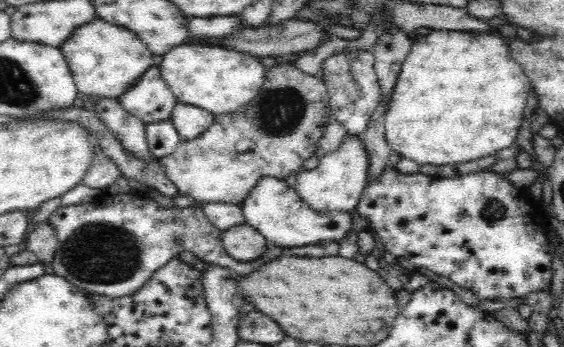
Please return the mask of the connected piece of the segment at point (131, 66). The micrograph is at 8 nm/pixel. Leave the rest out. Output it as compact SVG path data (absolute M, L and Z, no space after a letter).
M93 16L89 23L81 24L81 27L61 44L59 50L67 61L77 90L91 98L100 96L103 99L118 100L149 66L153 66L151 61L154 54L134 32L97 16Z

